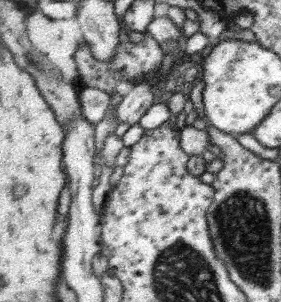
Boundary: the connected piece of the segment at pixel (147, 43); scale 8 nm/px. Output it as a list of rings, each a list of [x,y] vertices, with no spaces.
[[[149,32],[141,33],[143,39],[139,42],[131,42],[130,40],[125,43],[119,42],[119,48],[117,48],[113,62],[97,60],[89,42],[81,44],[79,50],[75,52],[75,61],[77,61],[78,68],[77,81],[85,84],[86,87],[97,87],[105,89],[109,94],[115,94],[137,83],[137,81],[141,81],[145,74],[155,72],[163,64],[164,50],[152,34],[149,34]]]

